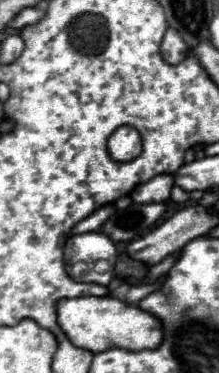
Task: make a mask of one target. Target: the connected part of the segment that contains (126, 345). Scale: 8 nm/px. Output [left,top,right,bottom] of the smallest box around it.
[58,297,164,353]

